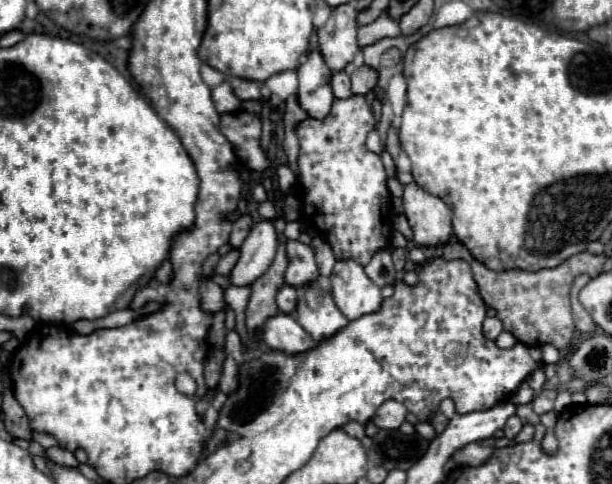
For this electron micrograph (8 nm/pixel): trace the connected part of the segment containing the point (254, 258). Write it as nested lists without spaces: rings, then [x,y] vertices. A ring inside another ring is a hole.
[[[260,221],[250,235],[246,237],[246,241],[240,247],[240,257],[232,269],[232,273],[228,275],[228,279],[232,281],[234,287],[248,287],[252,285],[272,263],[274,255],[276,255],[276,247],[274,241],[278,243],[276,237],[276,229],[270,221]]]

